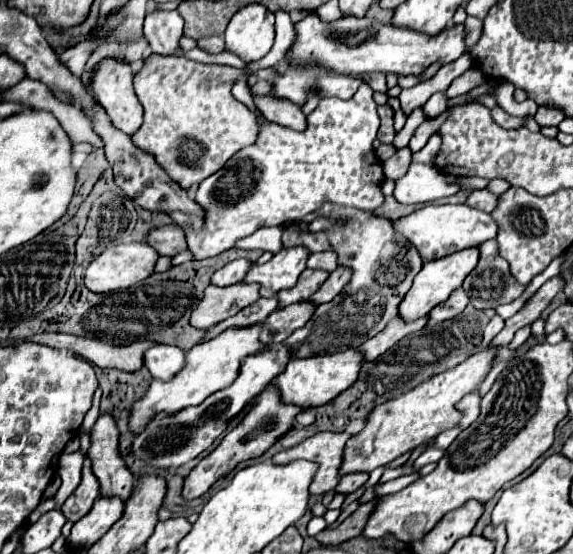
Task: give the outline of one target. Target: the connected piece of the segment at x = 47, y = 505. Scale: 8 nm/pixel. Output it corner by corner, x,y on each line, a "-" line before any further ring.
53,499
42,501
28,517
29,524
33,524
40,518
42,514
53,509
56,509
56,503

